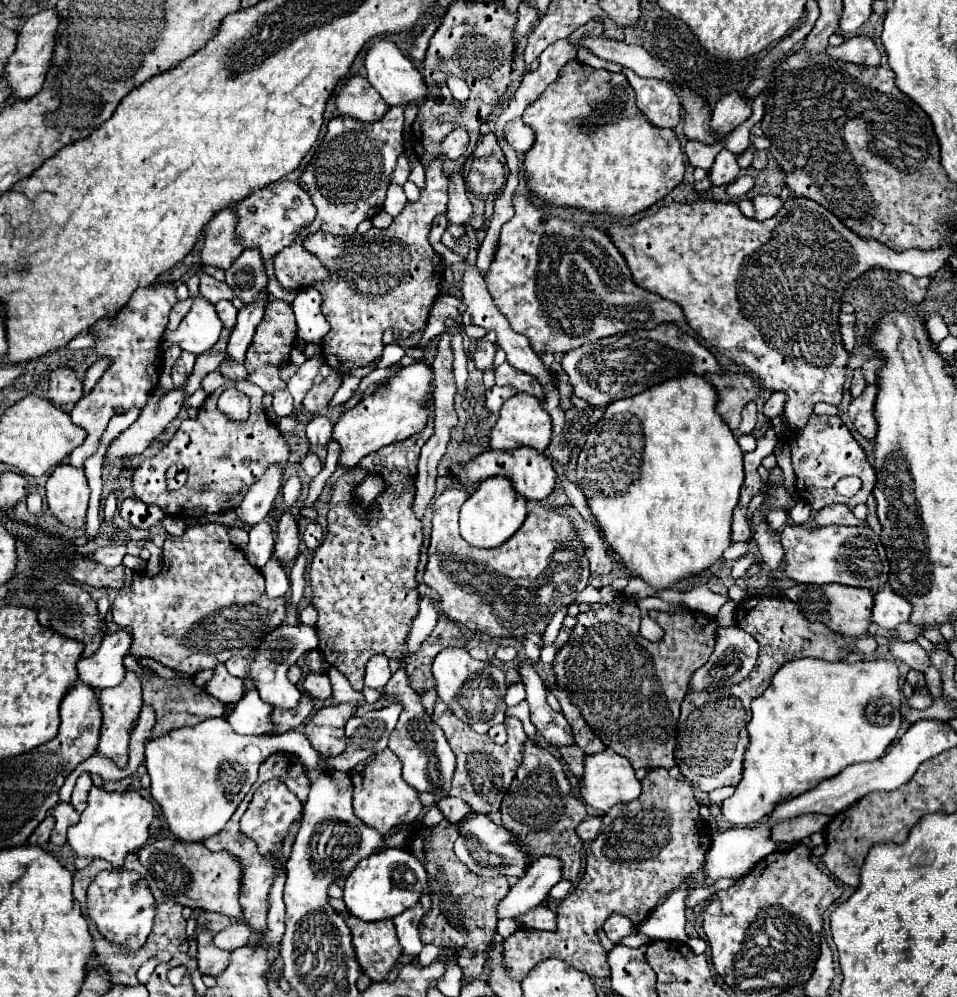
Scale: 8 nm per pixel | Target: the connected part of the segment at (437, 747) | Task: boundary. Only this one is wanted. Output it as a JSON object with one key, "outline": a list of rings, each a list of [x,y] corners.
{"outline":[[[402,659],[398,665],[398,671],[390,677],[390,681],[384,687],[384,697],[396,697],[402,703],[402,715],[398,719],[396,729],[392,731],[392,737],[388,741],[388,747],[398,755],[398,759],[402,761],[404,769],[404,781],[410,783],[412,787],[416,787],[418,791],[430,791],[440,795],[448,795],[450,783],[452,783],[452,773],[454,773],[454,753],[444,737],[444,731],[430,719],[430,715],[426,713],[424,705],[422,705],[422,697],[420,693],[416,693],[410,687],[410,679],[408,679],[408,671],[406,671],[406,661]]]}

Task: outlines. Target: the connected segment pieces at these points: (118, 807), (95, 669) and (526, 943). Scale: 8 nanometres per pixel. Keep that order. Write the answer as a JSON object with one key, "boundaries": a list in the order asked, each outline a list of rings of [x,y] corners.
{"boundaries":[[[[92,787],[88,795],[88,807],[76,825],[68,829],[68,845],[78,857],[104,859],[114,867],[122,867],[128,853],[138,851],[150,835],[150,823],[154,821],[154,807],[136,791],[108,793]]],[[[124,629],[106,633],[98,651],[78,661],[76,667],[80,681],[92,685],[94,689],[120,685],[126,675],[124,657],[128,655],[130,645],[132,645],[132,635]]],[[[658,767],[648,771],[642,789],[644,793],[632,805],[604,813],[604,829],[590,843],[582,881],[574,893],[558,903],[556,933],[520,933],[518,929],[506,939],[504,951],[512,977],[522,981],[534,965],[550,957],[558,957],[590,977],[608,977],[606,951],[596,937],[596,929],[602,927],[606,917],[618,911],[638,925],[668,893],[702,867],[712,835],[708,823],[698,813],[692,785],[670,777],[666,769]]]]}

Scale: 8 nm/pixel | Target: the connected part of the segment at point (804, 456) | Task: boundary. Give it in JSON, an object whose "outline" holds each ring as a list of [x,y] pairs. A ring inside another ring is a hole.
{"outline":[[[812,415],[808,419],[808,425],[800,431],[800,437],[796,437],[792,443],[792,465],[796,473],[796,495],[808,503],[814,511],[820,511],[826,505],[832,503],[844,503],[848,509],[854,509],[860,503],[866,503],[868,495],[874,489],[876,475],[872,465],[868,463],[868,457],[860,443],[852,437],[850,429],[840,421],[840,417],[830,417],[830,415]],[[856,475],[862,479],[862,487],[854,497],[842,497],[834,491],[836,479]]]}

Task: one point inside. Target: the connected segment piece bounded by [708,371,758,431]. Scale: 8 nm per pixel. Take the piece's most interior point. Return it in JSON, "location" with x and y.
{"location":[734,390]}

